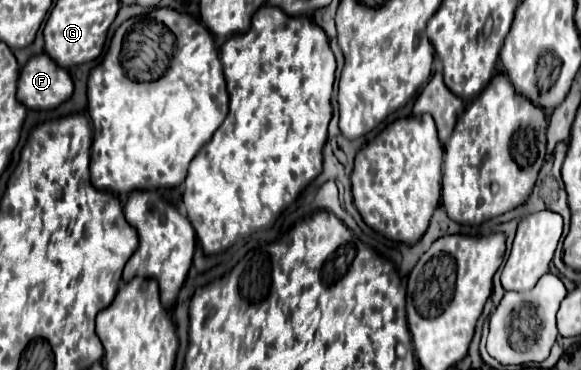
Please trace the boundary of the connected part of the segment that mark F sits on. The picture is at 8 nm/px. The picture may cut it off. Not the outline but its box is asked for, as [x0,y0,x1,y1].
[17,53,73,109]

